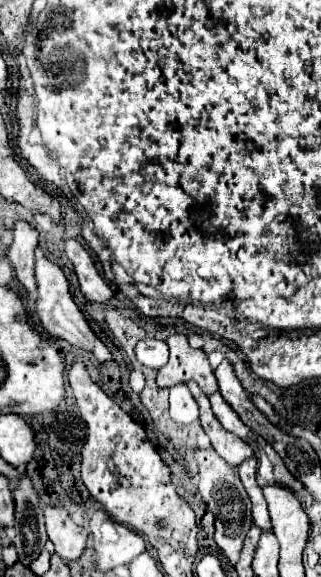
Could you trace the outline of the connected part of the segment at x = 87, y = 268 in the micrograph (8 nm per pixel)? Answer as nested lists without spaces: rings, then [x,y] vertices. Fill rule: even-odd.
[[[73,238],[65,240],[65,254],[73,262],[73,266],[75,266],[75,274],[79,278],[81,292],[91,302],[107,302],[113,296],[113,292],[107,286],[107,282],[103,280],[103,276],[99,274],[99,270],[95,266],[95,260],[83,248],[83,244],[73,240]]]

